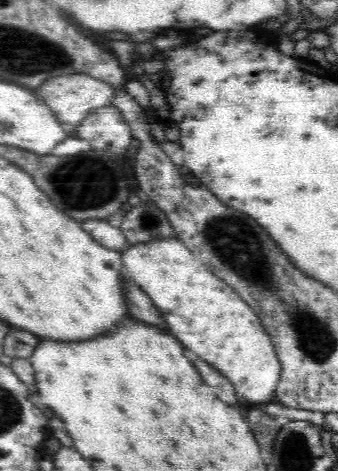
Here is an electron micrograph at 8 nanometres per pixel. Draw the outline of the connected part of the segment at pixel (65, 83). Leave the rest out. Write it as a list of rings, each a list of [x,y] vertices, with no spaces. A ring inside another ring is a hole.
[[[86,72],[53,76],[46,83],[42,83],[40,89],[36,89],[40,99],[47,103],[60,123],[65,123],[69,129],[76,129],[80,125],[80,121],[94,109],[104,107],[105,104],[115,104],[115,91],[114,84],[107,83],[106,80],[99,79],[96,76],[87,75]]]

